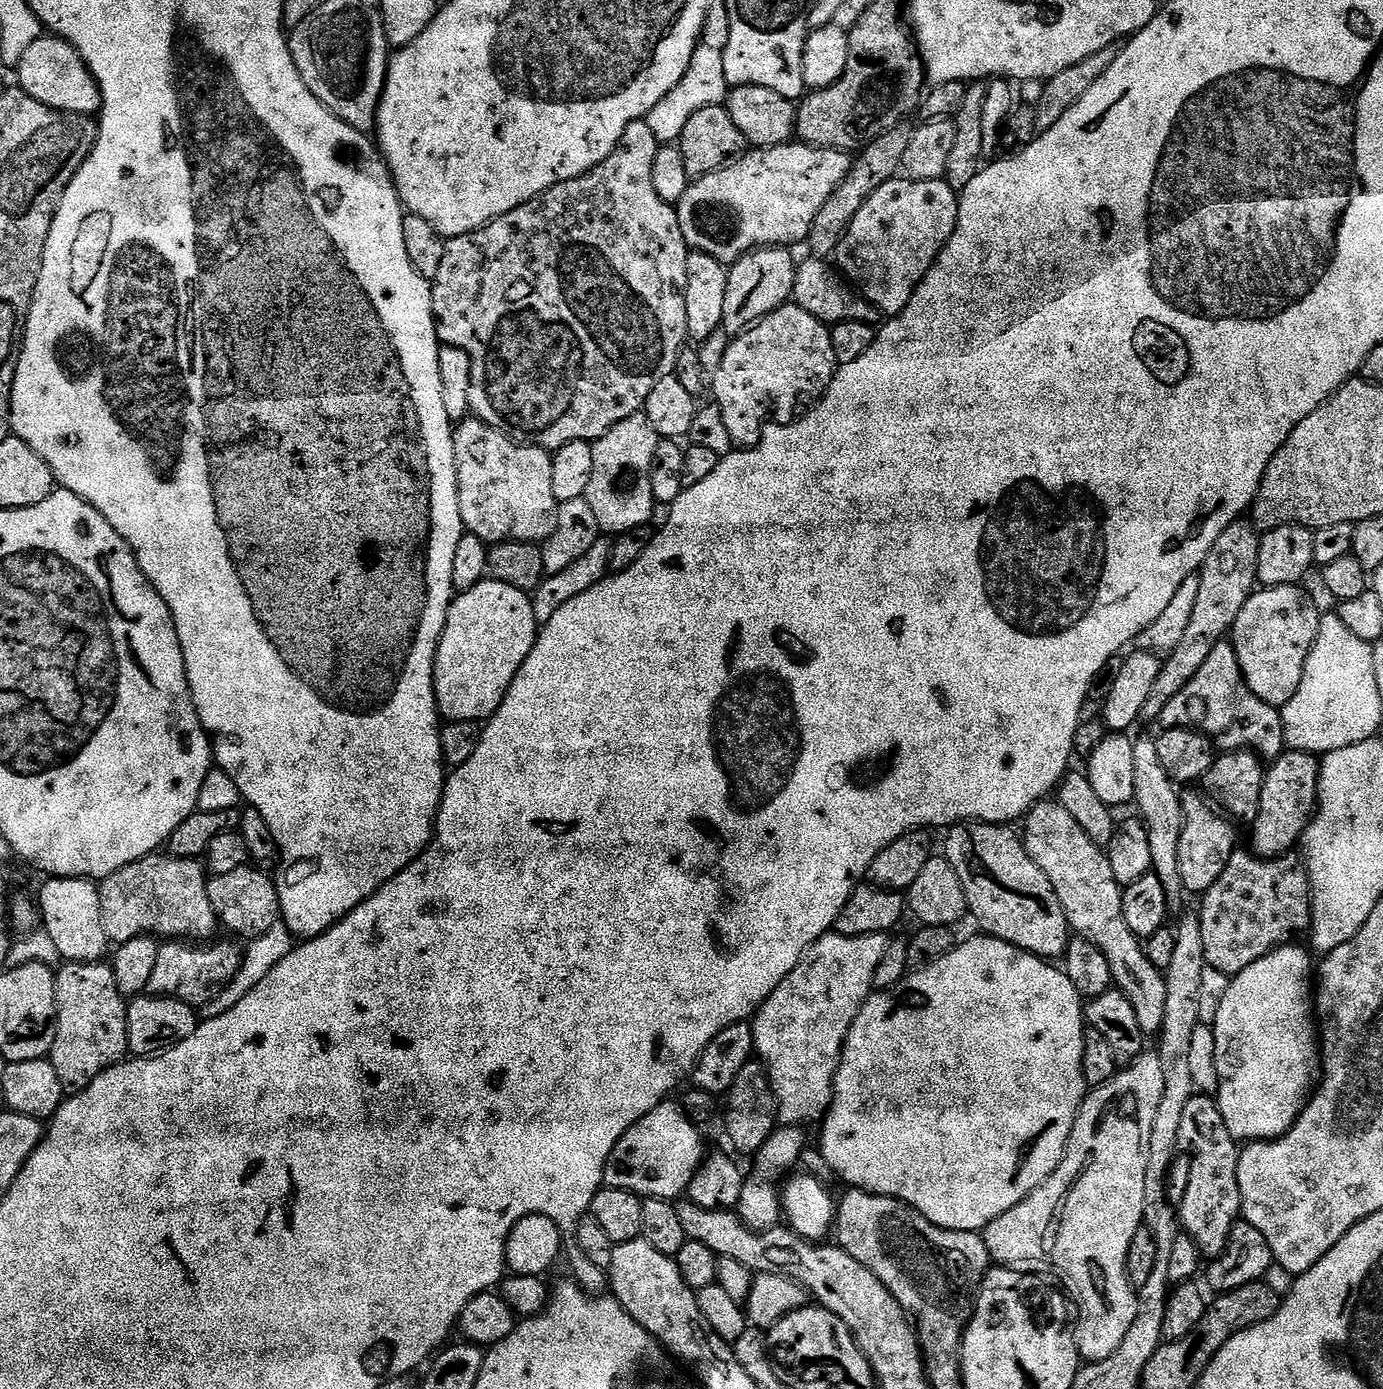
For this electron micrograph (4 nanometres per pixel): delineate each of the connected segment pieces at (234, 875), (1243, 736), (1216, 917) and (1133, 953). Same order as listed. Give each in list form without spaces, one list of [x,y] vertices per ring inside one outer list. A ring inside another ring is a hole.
[[[245,866],[238,870],[233,870],[230,874],[221,876],[212,876],[208,881],[208,893],[210,894],[210,906],[214,906],[214,914],[221,925],[224,924],[233,932],[231,935],[244,936],[245,941],[258,938],[270,930],[270,926],[281,923],[280,914],[280,890],[275,879],[271,880],[267,871],[261,870],[255,866]]]
[[[1230,642],[1214,646],[1202,670],[1190,678],[1190,683],[1176,697],[1170,698],[1158,724],[1161,729],[1193,728],[1195,732],[1205,732],[1214,738],[1217,749],[1224,752],[1251,750],[1268,762],[1278,759],[1286,751],[1281,709],[1262,702],[1262,698],[1250,690],[1240,669],[1236,647]]]
[[[1238,850],[1230,858],[1230,862],[1226,866],[1226,870],[1222,872],[1222,878],[1218,878],[1218,882],[1214,882],[1214,886],[1210,886],[1208,892],[1203,893],[1204,900],[1198,907],[1198,915],[1200,925],[1202,926],[1202,946],[1204,947],[1204,959],[1206,964],[1216,970],[1220,970],[1228,977],[1237,976],[1242,970],[1246,970],[1246,966],[1254,966],[1254,962],[1258,962],[1258,958],[1262,958],[1266,954],[1270,954],[1274,949],[1281,948],[1283,944],[1291,944],[1297,939],[1299,932],[1307,933],[1312,927],[1312,879],[1309,876],[1309,868],[1303,859],[1300,860],[1296,854],[1287,856],[1275,856],[1273,860],[1265,860],[1262,856],[1257,856],[1251,850]]]
[[[1052,798],[1035,804],[1023,824],[1026,833],[1024,845],[1034,862],[1042,866],[1046,878],[1050,878],[1050,886],[1054,886],[1054,894],[1058,894],[1058,902],[1062,902],[1064,913],[1068,916],[1069,929],[1077,937],[1094,942],[1106,954],[1113,985],[1130,998],[1138,1014],[1138,1026],[1142,1026],[1145,1034],[1159,1033],[1166,1014],[1165,973],[1150,962],[1141,937],[1135,936],[1130,926],[1126,926],[1126,918],[1122,914],[1124,894],[1114,878],[1114,870],[1110,870],[1107,851],[1092,841],[1090,834],[1082,830],[1078,818],[1074,818],[1066,806]]]

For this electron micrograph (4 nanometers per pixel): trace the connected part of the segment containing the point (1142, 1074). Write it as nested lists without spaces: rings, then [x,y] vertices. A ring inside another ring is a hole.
[[[1156,1054],[1145,1055],[1136,1063],[1129,1064],[1123,1070],[1117,1071],[1116,1077],[1110,1082],[1106,1082],[1101,1088],[1091,1089],[1084,1097],[1084,1104],[1080,1107],[1080,1113],[1074,1122],[1074,1130],[1070,1134],[1070,1142],[1066,1146],[1066,1154],[1062,1158],[1058,1170],[1054,1170],[1054,1174],[1050,1174],[1050,1178],[1046,1182],[1042,1182],[1042,1186],[1038,1186],[1038,1190],[1034,1190],[1025,1200],[1018,1202],[1018,1206],[1014,1206],[1014,1210],[1006,1210],[1006,1214],[994,1218],[994,1222],[990,1222],[982,1229],[988,1255],[997,1265],[1016,1266],[1019,1265],[1019,1260],[1041,1260],[1044,1264],[1053,1264],[1058,1271],[1065,1272],[1072,1279],[1072,1284],[1076,1287],[1077,1294],[1080,1295],[1078,1320],[1084,1323],[1078,1328],[1080,1359],[1090,1364],[1098,1362],[1102,1358],[1110,1358],[1110,1354],[1114,1354],[1114,1350],[1118,1350],[1118,1346],[1122,1346],[1122,1338],[1126,1338],[1130,1326],[1134,1326],[1134,1318],[1138,1310],[1137,1289],[1133,1288],[1132,1283],[1128,1281],[1126,1254],[1130,1250],[1130,1242],[1134,1242],[1134,1234],[1144,1223],[1146,1170],[1150,1162],[1150,1130],[1154,1130],[1154,1118],[1158,1118],[1158,1102],[1162,1102],[1163,1089],[1162,1062],[1159,1055]]]

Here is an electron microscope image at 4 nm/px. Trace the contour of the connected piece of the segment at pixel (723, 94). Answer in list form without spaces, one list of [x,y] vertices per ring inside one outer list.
[[[697,46],[677,85],[648,111],[646,119],[650,134],[654,134],[654,138],[661,145],[668,146],[679,141],[686,122],[690,122],[691,116],[698,114],[698,110],[715,104],[723,105],[727,101],[730,85],[726,82],[726,70],[722,70],[723,57],[723,52],[710,50],[710,46]]]

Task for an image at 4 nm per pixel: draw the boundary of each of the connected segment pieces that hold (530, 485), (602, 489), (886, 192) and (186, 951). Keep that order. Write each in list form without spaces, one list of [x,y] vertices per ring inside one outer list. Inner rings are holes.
[[[475,418],[455,425],[454,458],[458,506],[465,529],[489,545],[505,540],[543,542],[556,529],[552,456],[535,444],[517,444],[494,426]]]
[[[638,411],[592,444],[594,474],[590,474],[586,498],[594,509],[594,518],[598,518],[601,533],[623,534],[653,523],[652,515],[658,511],[658,505],[652,489],[652,467],[660,439],[654,426],[650,426],[650,418]]]
[[[894,178],[878,186],[878,190],[874,190],[874,194],[866,198],[862,210],[854,214],[850,226],[840,238],[840,245],[836,247],[835,267],[842,273],[843,279],[885,317],[898,316],[910,302],[924,275],[932,269],[933,261],[939,257],[946,241],[953,239],[959,209],[957,189],[951,188],[943,178],[938,180]]]
[[[231,939],[215,942],[164,942],[158,950],[158,963],[150,974],[148,992],[153,996],[172,996],[193,1006],[218,998],[238,974],[242,959],[241,945]]]

